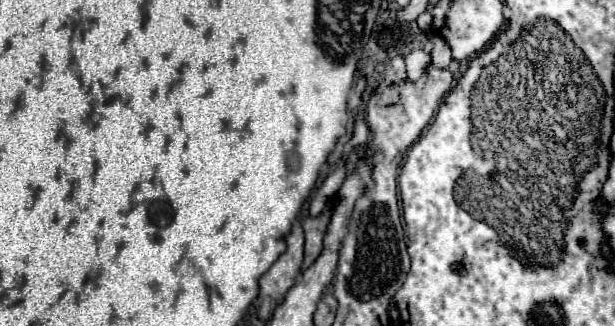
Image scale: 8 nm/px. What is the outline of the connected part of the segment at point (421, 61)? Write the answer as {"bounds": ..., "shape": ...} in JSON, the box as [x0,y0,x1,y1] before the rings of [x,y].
{"bounds":[405,48,431,80],"shape":[[[423,48],[411,50],[411,52],[405,56],[405,66],[407,66],[409,78],[411,78],[411,80],[417,80],[417,78],[423,74],[423,70],[429,66],[429,62],[431,62],[431,54],[429,54],[429,52],[425,52]]]}

